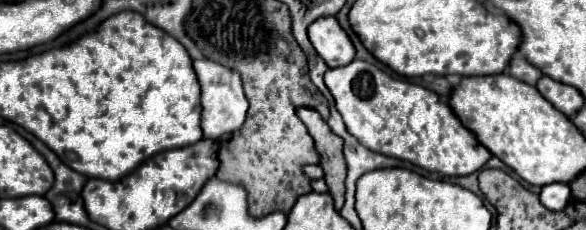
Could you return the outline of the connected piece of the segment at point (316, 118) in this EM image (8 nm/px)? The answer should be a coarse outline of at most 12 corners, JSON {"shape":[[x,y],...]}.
{"shape":[[296,108],[316,142],[336,210],[344,204],[342,138],[316,110]]}

